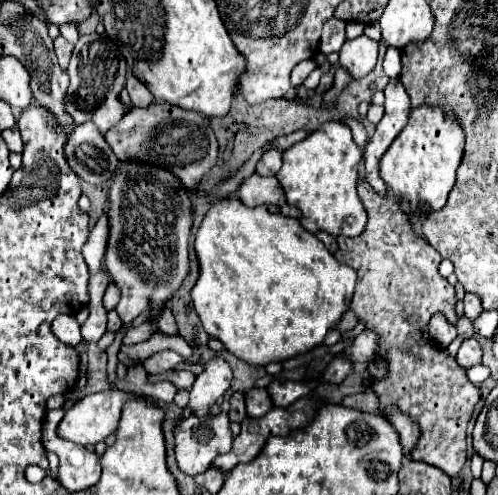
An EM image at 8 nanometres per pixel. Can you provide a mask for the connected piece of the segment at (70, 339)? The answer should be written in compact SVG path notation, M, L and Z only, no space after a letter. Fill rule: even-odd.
M60 315L54 323L52 323L52 329L54 329L54 335L66 343L66 345L72 345L76 347L82 337L80 337L80 323L76 321L74 315Z

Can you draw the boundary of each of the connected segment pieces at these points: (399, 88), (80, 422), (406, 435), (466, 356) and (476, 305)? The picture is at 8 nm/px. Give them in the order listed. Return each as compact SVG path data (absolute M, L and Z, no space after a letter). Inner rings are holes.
M399 79L389 81L384 89L384 97L386 97L386 101L384 101L386 113L384 113L382 121L376 125L376 131L364 151L366 181L380 195L388 195L388 191L378 175L378 163L380 163L382 155L386 153L386 149L390 147L390 143L396 139L396 135L406 127L408 117L410 117L410 109L412 109L410 97Z
M108 389L108 391L102 391L102 393L86 395L82 401L74 403L66 411L64 419L58 425L58 435L62 435L62 439L74 441L78 445L96 445L96 443L104 441L108 435L112 435L116 431L122 405L128 399L130 399L130 393L124 393L124 391L118 391L118 389Z
M390 407L390 411L386 411L386 419L396 427L398 435L400 435L400 443L404 447L404 455L410 455L410 451L414 449L414 443L420 435L418 423L414 423L410 419L410 415L402 415L402 411L394 411L394 407Z
M472 337L472 339L466 339L462 341L458 353L456 353L456 361L460 367L468 369L472 365L478 365L482 359L482 349L480 349L480 343Z
M466 293L466 297L464 297L464 317L476 319L480 313L482 313L480 299L474 293Z

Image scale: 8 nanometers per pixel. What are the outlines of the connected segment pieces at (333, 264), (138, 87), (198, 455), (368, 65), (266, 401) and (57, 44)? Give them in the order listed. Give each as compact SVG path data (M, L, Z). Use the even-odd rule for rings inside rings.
M220 199L206 213L194 247L200 261L200 277L190 295L202 327L210 337L218 339L228 353L250 367L266 367L268 363L282 363L296 355L310 353L324 343L328 331L332 331L350 309L356 285L352 267L338 263L324 243L308 233L296 219L270 215L264 205L250 209L238 199Z
M130 75L128 81L126 81L126 89L128 89L128 93L130 93L130 99L132 99L132 105L134 105L134 107L146 107L146 105L150 105L150 103L154 101L154 97L152 97L150 91L146 89L146 85L140 83L138 79L134 79L132 75Z
M222 405L222 411L218 415L212 415L210 419L198 419L196 415L184 419L176 429L176 461L178 467L186 473L196 477L198 473L204 473L216 455L228 453L232 449L232 431L230 431L230 419L228 419L228 405Z
M360 35L352 41L344 41L340 49L340 65L350 73L352 79L366 77L378 59L378 43L366 35Z
M250 389L244 393L246 397L246 413L248 417L262 417L264 413L268 413L272 409L272 401L266 393L266 389Z
M58 35L54 39L54 51L56 51L56 57L58 57L58 63L62 69L68 67L68 61L70 61L70 55L72 55L72 43L68 43L62 35Z

